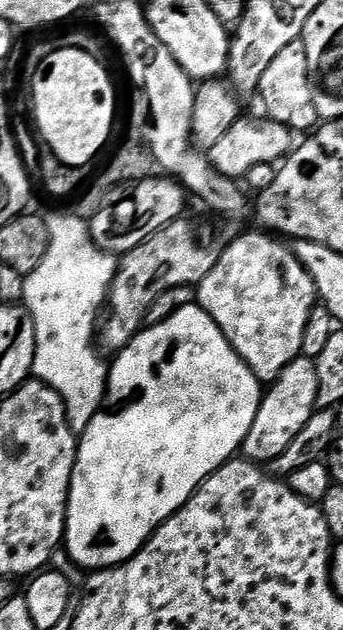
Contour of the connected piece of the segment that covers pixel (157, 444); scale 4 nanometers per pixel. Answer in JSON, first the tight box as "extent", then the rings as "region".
{"extent":[63,302,262,570],"region":[[[196,302],[182,306],[182,310],[170,314],[170,318],[166,318],[162,322],[141,328],[135,338],[121,352],[115,353],[113,360],[116,361],[111,361],[108,369],[108,393],[104,396],[104,403],[94,414],[90,426],[86,426],[86,430],[79,433],[74,474],[68,495],[63,547],[66,552],[68,548],[69,558],[78,567],[88,568],[87,570],[113,568],[126,563],[131,556],[138,554],[145,542],[178,509],[186,506],[186,502],[199,490],[202,482],[206,478],[210,478],[210,474],[214,474],[214,470],[218,470],[243,449],[246,434],[250,434],[250,426],[254,426],[254,418],[258,418],[258,406],[262,399],[262,381],[253,374],[248,363],[234,350],[234,346],[230,346],[226,334],[222,334],[222,330],[218,330],[218,322],[214,322],[214,318],[210,318],[210,314],[206,314],[206,310]]]}

